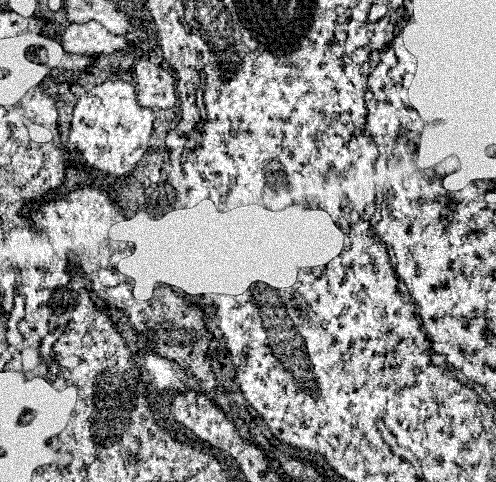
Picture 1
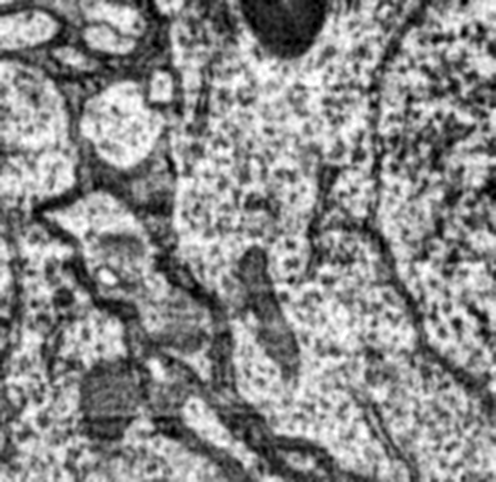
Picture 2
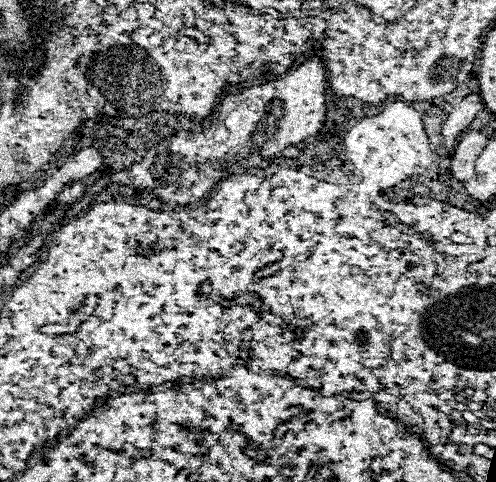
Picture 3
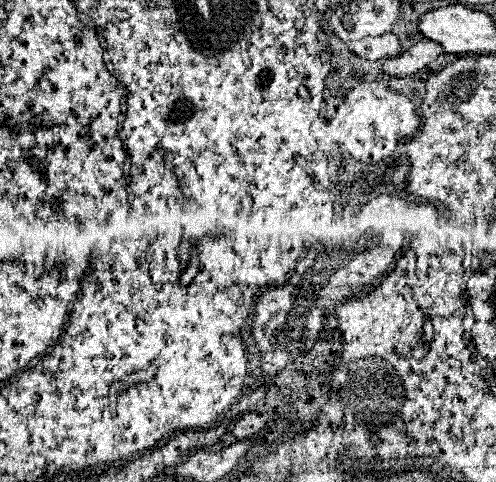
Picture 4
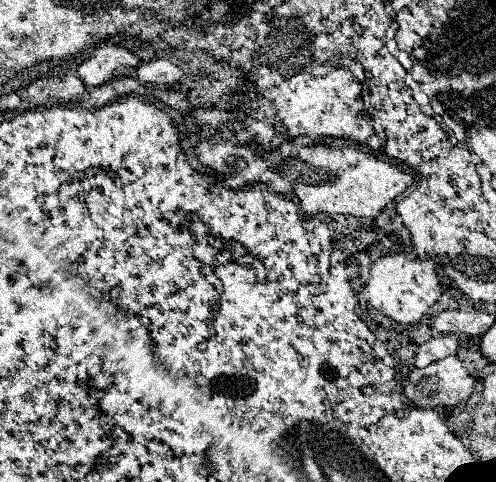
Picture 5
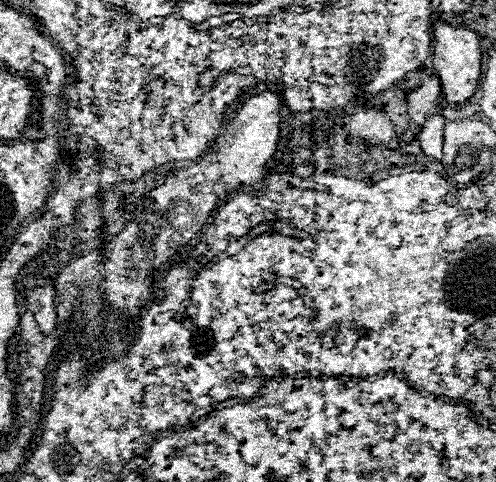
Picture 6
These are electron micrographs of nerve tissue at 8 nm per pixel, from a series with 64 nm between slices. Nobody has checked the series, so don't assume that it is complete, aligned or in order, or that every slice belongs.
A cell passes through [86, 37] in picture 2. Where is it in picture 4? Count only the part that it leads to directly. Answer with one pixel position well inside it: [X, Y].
[387, 46]

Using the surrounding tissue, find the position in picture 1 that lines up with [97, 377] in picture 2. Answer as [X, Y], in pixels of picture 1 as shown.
[103, 376]

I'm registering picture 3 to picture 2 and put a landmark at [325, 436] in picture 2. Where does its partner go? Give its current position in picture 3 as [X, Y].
[41, 276]

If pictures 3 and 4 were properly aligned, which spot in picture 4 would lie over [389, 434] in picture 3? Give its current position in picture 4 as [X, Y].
[95, 63]

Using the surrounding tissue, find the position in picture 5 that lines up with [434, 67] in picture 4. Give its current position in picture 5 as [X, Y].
[485, 302]

